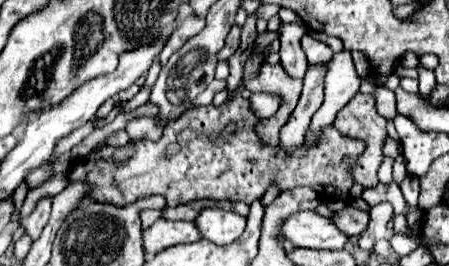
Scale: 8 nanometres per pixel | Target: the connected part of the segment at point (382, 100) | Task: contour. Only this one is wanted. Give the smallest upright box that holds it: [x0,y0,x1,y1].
[359,78,397,120]

